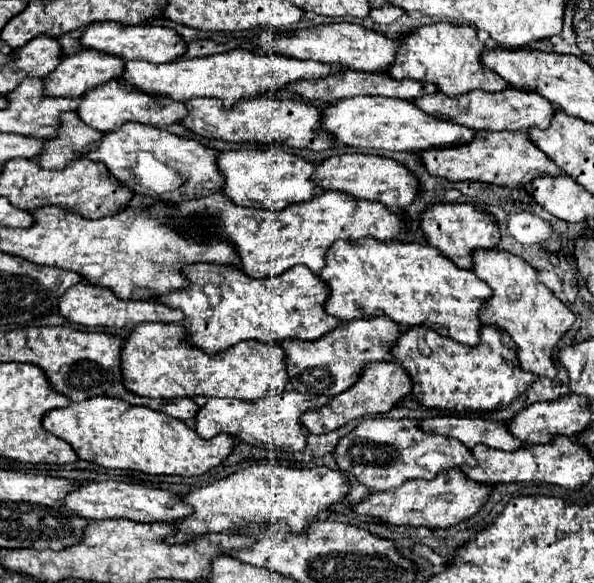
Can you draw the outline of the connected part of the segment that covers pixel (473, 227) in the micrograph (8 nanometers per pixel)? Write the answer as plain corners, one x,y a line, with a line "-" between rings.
434,204
422,216
422,230
428,242
448,256
458,268
472,268
472,252
478,248
496,248
500,242
500,228
496,218
472,204

